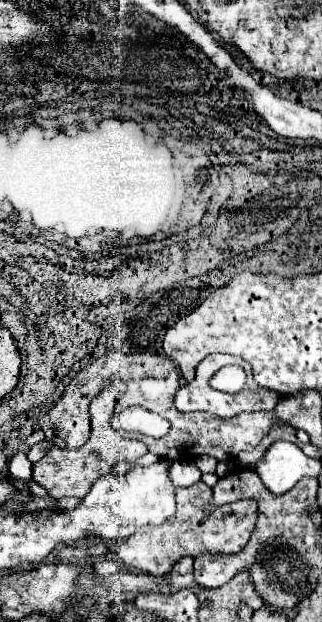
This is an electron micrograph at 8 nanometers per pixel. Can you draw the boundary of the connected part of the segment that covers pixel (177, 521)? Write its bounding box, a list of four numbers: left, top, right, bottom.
[116,481,257,575]

